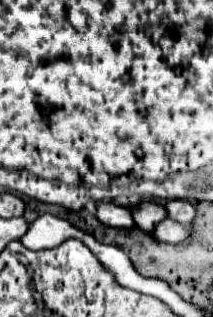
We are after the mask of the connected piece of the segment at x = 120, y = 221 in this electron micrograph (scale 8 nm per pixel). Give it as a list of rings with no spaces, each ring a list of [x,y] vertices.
[[[99,201],[95,215],[97,215],[97,219],[99,219],[101,223],[111,225],[111,227],[133,227],[129,209],[119,207],[119,205],[115,205],[115,203]]]

